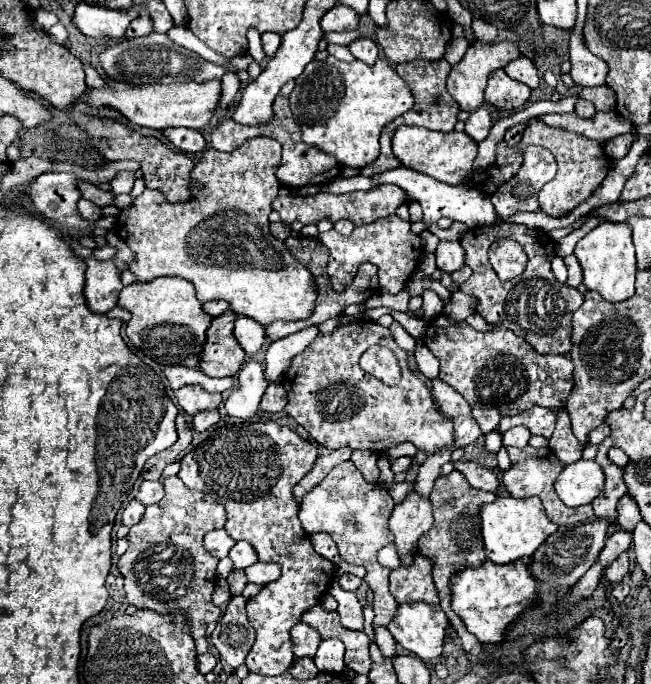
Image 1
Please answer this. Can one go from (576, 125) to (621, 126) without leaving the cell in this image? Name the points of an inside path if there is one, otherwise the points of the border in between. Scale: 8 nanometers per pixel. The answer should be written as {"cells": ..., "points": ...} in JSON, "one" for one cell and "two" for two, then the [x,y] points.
{"cells":"one","points":[[590,128],[611,131]]}

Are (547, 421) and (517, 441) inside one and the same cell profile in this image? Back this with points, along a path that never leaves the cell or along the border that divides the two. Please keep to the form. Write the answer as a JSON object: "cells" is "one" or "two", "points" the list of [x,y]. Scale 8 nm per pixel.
{"cells":"two","points":[[502,433],[508,431],[508,429],[511,429],[512,427],[524,425],[525,428],[528,428],[530,430],[531,435]]}

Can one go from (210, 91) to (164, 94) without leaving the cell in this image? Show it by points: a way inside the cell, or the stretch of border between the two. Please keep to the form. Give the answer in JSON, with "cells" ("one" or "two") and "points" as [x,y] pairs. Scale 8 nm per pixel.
{"cells":"one","points":[[188,97]]}

